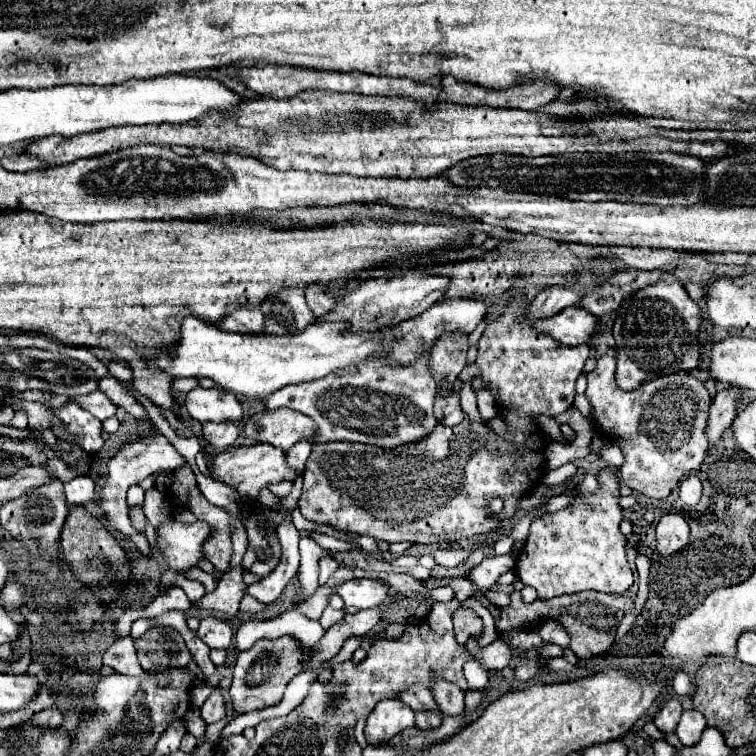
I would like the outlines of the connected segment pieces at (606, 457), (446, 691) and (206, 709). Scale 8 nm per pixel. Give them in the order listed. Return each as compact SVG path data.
M609 442L601 454L601 460L611 468L619 468L623 464L623 452L613 442Z
M437 678L431 686L431 692L443 714L461 716L465 712L465 702L463 702L465 692L459 690L455 684L449 684L449 682L443 682Z
M217 688L209 698L207 702L203 704L201 708L201 718L211 724L211 722L219 722L227 716L227 704L225 704L225 698L221 694L221 688Z

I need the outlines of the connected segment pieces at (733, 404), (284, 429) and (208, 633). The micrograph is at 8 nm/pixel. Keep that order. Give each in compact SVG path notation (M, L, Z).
M729 386L727 390L717 392L711 410L709 410L709 444L715 444L723 430L727 426L731 426L731 422L737 416L737 400L741 396L741 388L739 386Z
M281 408L277 412L247 418L245 434L255 442L267 442L281 450L289 450L301 440L311 442L317 436L317 424L307 416L301 416L301 412Z
M205 618L199 624L197 636L209 646L209 648L217 648L217 650L227 650L233 638L233 632L229 628L227 622L221 622L217 618Z

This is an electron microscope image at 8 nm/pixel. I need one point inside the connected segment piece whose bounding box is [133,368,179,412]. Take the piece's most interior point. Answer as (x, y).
(156, 385)

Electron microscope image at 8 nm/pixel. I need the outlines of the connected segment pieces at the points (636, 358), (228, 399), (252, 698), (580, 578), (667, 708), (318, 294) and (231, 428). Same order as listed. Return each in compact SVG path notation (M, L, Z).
M663 274L657 284L647 286L623 302L613 324L617 346L617 386L633 392L641 384L675 372L689 372L701 364L701 310L689 298L673 274Z
M193 388L187 394L187 410L193 420L213 420L213 422L235 422L239 424L243 420L243 408L241 402L233 392L225 392L223 388Z
M283 636L277 640L257 640L249 650L241 652L237 656L235 678L229 688L229 698L231 698L233 710L237 714L247 714L251 710L261 710L261 708L279 704L291 678L303 670L301 658L307 652L309 652L309 648L303 648L291 636Z
M601 468L597 482L599 490L595 494L577 494L569 506L531 524L529 538L515 562L515 574L525 586L537 590L537 600L583 590L621 594L631 588L633 572L625 556L627 538L619 530L619 522L623 520L623 508L617 500L619 478L611 468Z
M669 700L665 702L665 706L659 710L659 714L655 716L655 726L663 732L675 732L677 724L679 724L679 718L681 718L681 712L683 712L683 706L679 700Z
M305 288L305 294L307 294L307 304L317 318L329 314L335 308L335 298L329 292L325 292L325 288Z
M205 422L201 436L205 440L205 444L217 448L217 450L225 450L227 446L231 446L237 436L239 436L239 428L235 424L213 424L213 422Z

